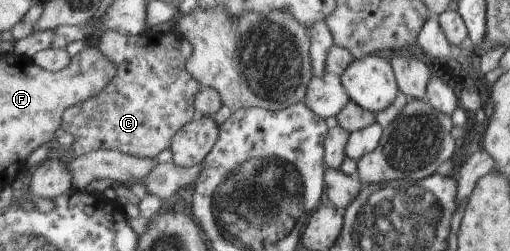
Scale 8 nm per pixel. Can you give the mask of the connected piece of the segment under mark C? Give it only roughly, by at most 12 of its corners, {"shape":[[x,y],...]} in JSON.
{"shape":[[108,30],[118,71],[65,110],[77,155],[155,159],[198,116],[177,33]]}

